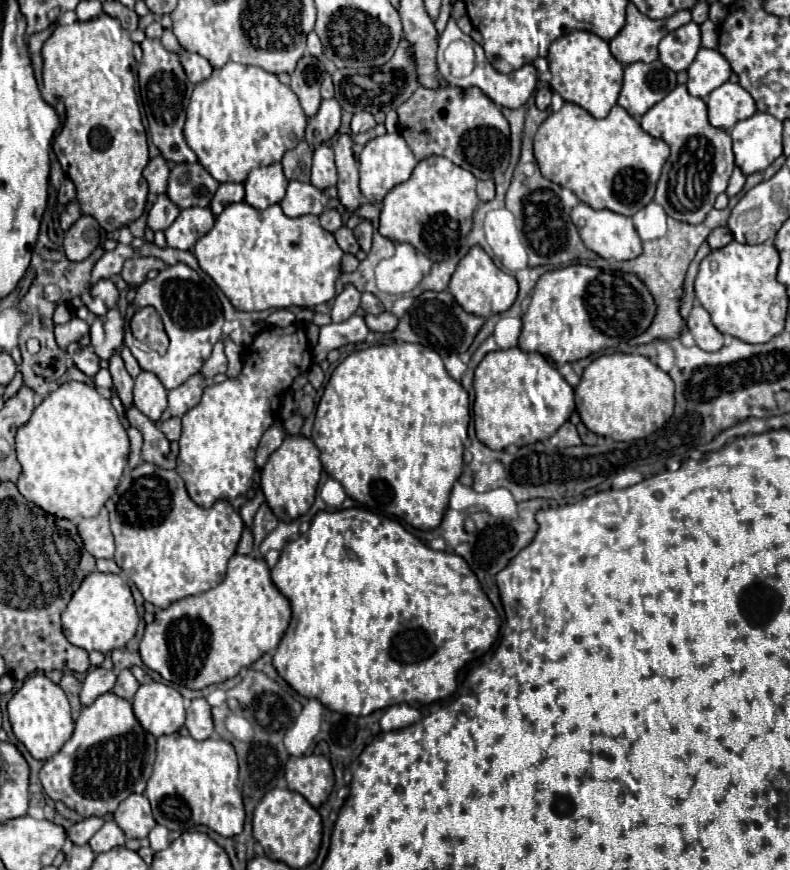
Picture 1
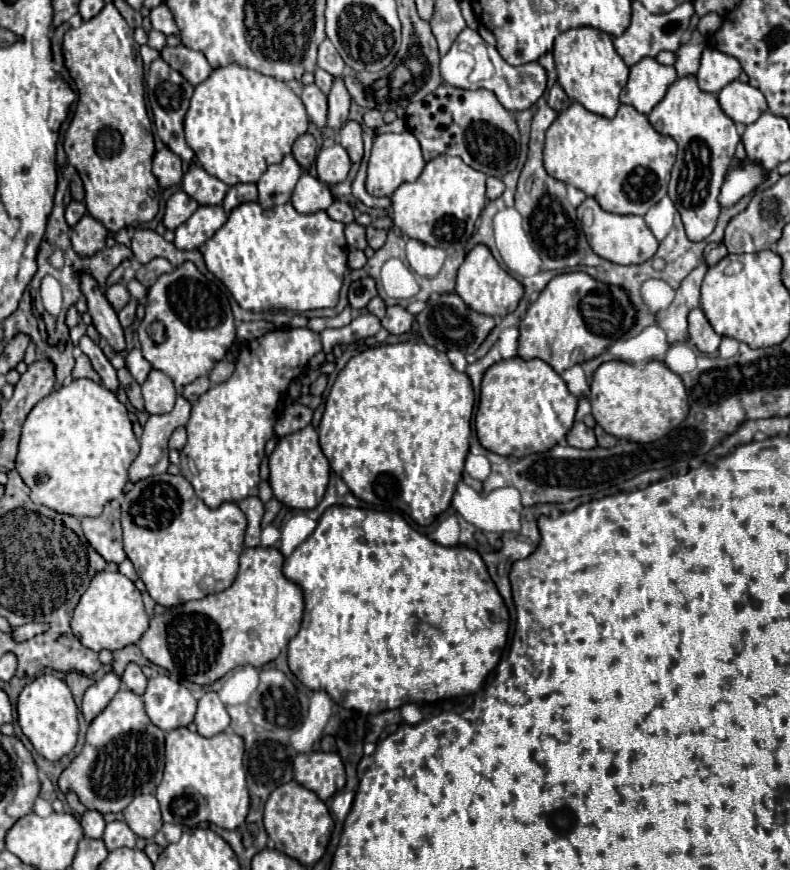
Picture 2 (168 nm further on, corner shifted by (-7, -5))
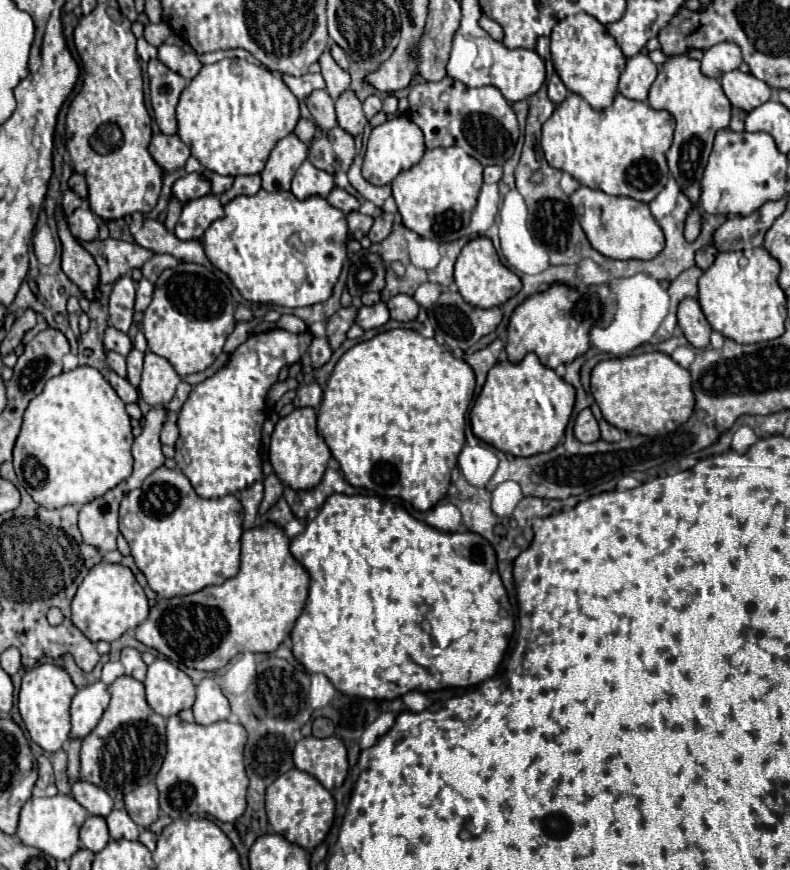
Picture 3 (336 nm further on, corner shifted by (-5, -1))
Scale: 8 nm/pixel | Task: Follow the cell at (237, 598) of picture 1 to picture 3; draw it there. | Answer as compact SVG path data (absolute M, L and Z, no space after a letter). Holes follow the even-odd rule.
M266 521L262 527L252 527L242 533L242 565L236 577L224 581L222 585L204 587L198 593L186 597L158 599L150 609L150 615L136 629L136 639L146 647L152 647L166 655L170 661L184 667L196 667L202 671L222 669L234 655L242 651L254 653L272 653L292 631L298 615L308 597L310 575L290 553L290 539L284 529L272 521Z

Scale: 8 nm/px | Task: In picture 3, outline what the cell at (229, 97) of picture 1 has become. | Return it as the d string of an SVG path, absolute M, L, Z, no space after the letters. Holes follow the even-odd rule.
M222 59L212 65L202 65L200 73L184 87L180 103L176 107L176 117L180 139L190 147L192 157L196 157L204 169L214 171L218 175L238 177L254 175L264 169L276 141L294 131L300 119L300 107L298 99L286 87L280 75L274 75L268 69L262 69L246 59L242 59L242 67L236 67L236 61L232 59Z

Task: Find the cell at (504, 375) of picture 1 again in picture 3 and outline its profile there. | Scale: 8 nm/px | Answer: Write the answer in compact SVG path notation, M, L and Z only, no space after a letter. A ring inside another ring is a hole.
M534 353L520 363L496 363L488 371L488 379L470 411L472 431L484 443L512 453L514 457L530 457L554 449L562 439L574 408L574 387L544 367Z

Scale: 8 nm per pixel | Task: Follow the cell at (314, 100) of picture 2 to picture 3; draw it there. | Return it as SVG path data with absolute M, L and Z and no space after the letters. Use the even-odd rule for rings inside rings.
M314 91L308 101L306 101L316 125L322 131L328 131L332 127L336 127L336 113L334 113L334 101L332 97L328 97L326 91Z

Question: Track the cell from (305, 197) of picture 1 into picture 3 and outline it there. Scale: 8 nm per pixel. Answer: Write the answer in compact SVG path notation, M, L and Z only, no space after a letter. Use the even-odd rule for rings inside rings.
M308 159L300 165L292 179L292 193L298 199L306 199L310 195L326 197L334 189L334 177L322 169L316 169Z

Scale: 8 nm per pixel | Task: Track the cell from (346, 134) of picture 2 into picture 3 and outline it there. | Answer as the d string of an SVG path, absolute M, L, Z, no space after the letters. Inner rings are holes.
M346 89L336 99L336 115L338 115L338 125L344 131L348 131L350 135L362 133L364 125L368 123L368 119L364 117L364 111L362 111L362 103L358 101L358 97L354 95L352 89Z

